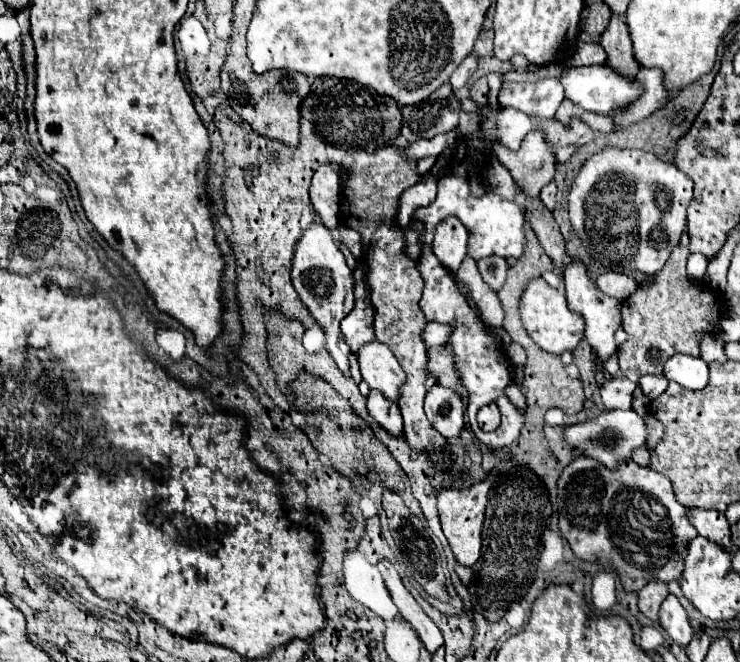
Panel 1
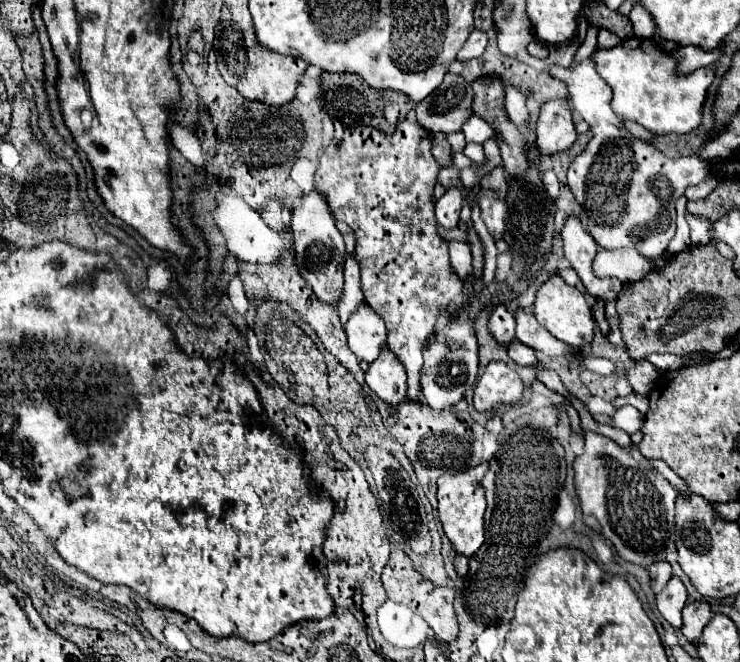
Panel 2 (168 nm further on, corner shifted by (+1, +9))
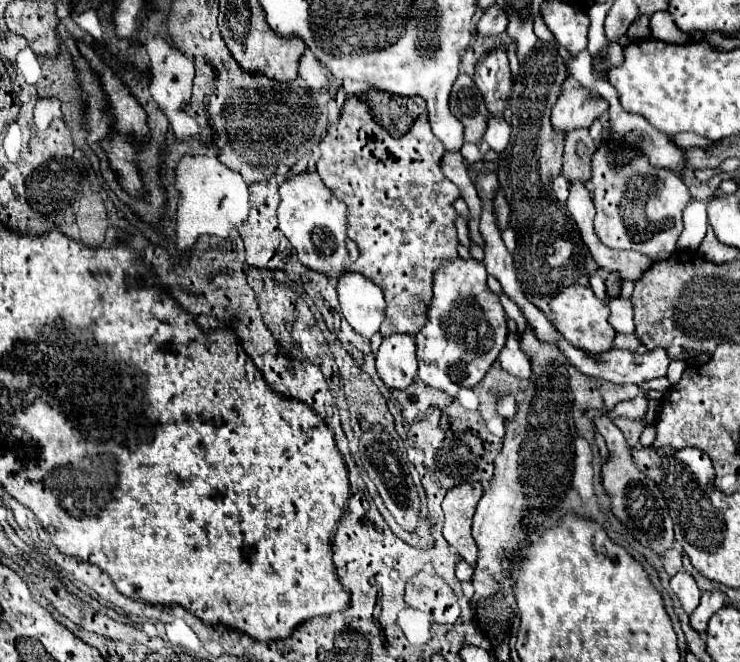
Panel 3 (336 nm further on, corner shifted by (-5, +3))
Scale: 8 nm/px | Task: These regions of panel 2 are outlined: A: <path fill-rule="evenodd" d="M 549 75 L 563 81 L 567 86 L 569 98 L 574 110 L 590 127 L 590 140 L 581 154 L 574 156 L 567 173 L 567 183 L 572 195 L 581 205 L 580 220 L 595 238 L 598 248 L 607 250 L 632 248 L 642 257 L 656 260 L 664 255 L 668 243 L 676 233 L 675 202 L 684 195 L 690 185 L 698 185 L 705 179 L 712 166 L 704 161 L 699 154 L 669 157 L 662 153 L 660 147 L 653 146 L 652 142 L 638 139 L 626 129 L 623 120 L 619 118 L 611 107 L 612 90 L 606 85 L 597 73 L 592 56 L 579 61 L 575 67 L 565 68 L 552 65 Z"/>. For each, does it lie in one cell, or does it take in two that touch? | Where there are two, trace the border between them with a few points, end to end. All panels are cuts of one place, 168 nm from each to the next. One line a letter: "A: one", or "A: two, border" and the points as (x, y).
A: one

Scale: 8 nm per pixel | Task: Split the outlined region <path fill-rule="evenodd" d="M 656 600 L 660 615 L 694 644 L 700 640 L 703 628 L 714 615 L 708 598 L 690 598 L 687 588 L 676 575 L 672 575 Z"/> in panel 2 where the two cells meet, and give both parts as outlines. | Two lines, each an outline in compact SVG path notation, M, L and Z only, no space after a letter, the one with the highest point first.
M672 575L663 591L657 594L656 606L660 615L675 629L680 630L683 626L682 611L688 598L687 588L676 575Z
M688 598L682 611L683 626L681 633L691 643L696 644L701 638L703 628L709 624L710 618L713 618L714 613L711 610L708 598L696 600Z

